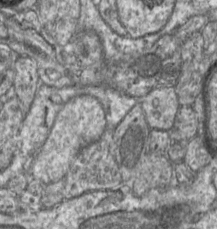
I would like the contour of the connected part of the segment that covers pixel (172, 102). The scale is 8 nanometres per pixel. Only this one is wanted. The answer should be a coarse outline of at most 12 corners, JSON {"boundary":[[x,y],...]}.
{"boundary":[[174,86],[139,99],[151,129],[170,131],[180,104]]}

